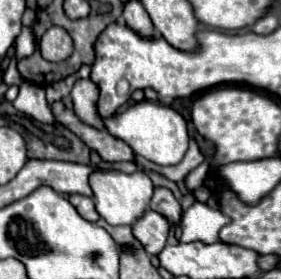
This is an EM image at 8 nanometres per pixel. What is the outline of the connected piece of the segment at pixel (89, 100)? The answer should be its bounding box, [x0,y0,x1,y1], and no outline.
[70,79,104,129]

